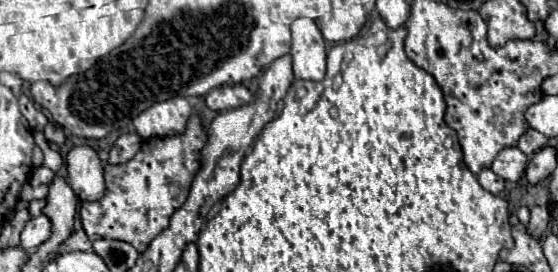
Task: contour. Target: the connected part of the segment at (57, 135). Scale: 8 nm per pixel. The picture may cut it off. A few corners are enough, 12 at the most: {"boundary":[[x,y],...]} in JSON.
{"boundary":[[51,122],[45,126],[47,142],[63,144],[65,134]]}

